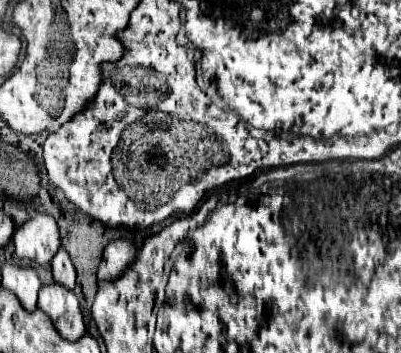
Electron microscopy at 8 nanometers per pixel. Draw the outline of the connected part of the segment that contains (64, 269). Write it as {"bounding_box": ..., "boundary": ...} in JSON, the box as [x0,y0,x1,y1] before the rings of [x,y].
{"bounding_box":[52,248,76,290],"boundary":[[[60,248],[60,252],[54,256],[52,260],[52,276],[58,284],[66,286],[68,290],[74,288],[74,282],[76,282],[76,272],[74,272],[74,266],[72,266],[72,260],[68,256],[68,252],[64,248]]]}

